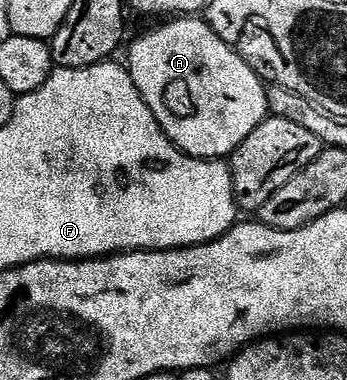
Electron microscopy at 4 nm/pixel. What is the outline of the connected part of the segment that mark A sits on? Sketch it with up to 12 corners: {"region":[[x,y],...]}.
{"region":[[199,16],[125,65],[163,135],[227,160],[269,117],[264,79]]}

